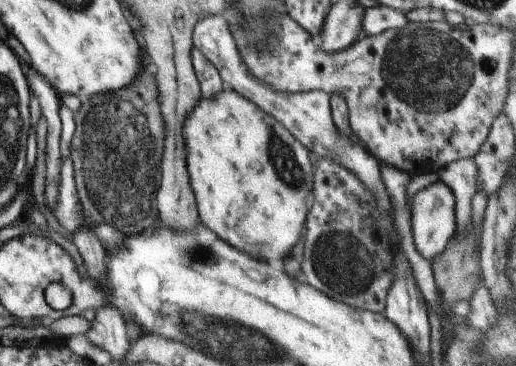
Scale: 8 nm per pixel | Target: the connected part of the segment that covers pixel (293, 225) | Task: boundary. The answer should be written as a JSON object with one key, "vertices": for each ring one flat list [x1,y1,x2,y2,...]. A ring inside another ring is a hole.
{"vertices":[[222,88,214,96,196,101,183,120,181,135,186,152,186,172,194,192,201,224,222,238,228,246,254,258,278,260,290,254,300,238,306,216,306,194,312,188,312,164,308,150,272,116,258,110,242,95]]}

